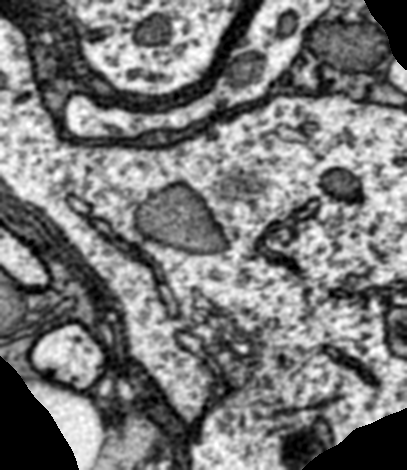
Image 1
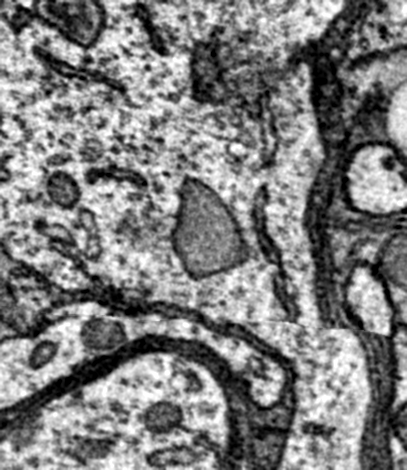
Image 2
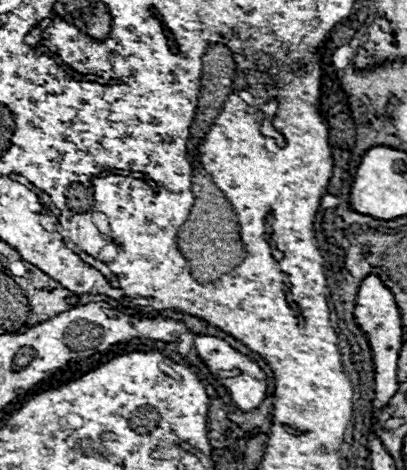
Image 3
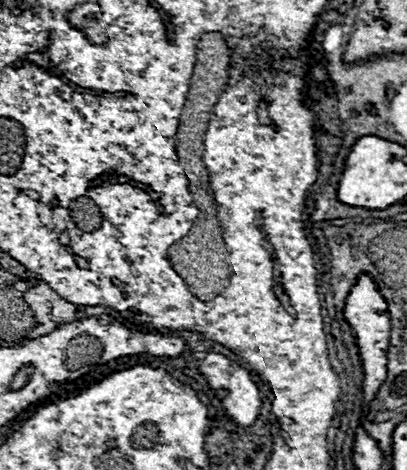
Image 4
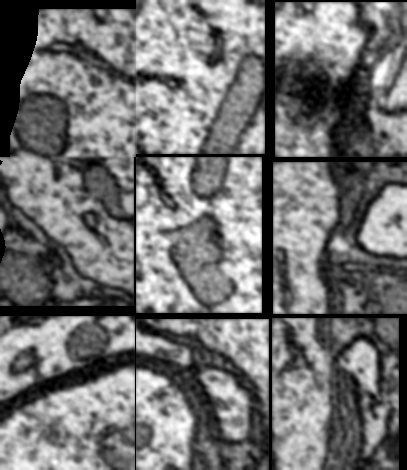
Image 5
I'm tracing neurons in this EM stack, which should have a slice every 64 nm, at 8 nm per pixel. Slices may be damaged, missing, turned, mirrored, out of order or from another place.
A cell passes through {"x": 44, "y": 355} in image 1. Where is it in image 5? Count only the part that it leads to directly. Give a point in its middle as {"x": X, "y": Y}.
{"x": 398, "y": 222}

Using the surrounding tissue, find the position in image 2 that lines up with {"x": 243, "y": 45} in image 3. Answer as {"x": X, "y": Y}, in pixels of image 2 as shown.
{"x": 229, "y": 44}

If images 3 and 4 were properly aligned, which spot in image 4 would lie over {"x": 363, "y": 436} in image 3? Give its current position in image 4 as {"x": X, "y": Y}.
{"x": 357, "y": 424}

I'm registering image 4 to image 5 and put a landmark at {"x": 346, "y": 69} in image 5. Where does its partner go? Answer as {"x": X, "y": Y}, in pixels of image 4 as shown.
{"x": 296, "y": 33}

